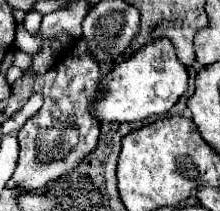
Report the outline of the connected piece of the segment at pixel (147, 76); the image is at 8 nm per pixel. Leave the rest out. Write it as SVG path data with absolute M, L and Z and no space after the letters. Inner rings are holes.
M161 38L145 44L133 56L117 64L103 80L99 82L101 96L91 104L91 114L99 122L135 122L149 116L163 116L187 90L187 68L177 60L173 42Z

